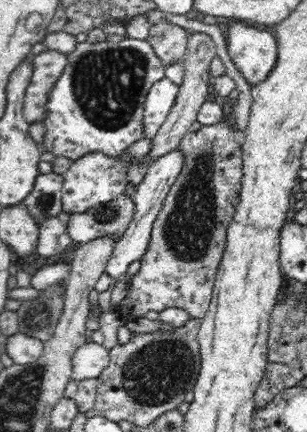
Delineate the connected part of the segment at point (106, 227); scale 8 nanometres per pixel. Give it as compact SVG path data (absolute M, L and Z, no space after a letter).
M123 193L105 205L97 204L83 213L69 214L66 228L71 239L80 244L105 236L119 241L133 217L134 209L134 199Z

